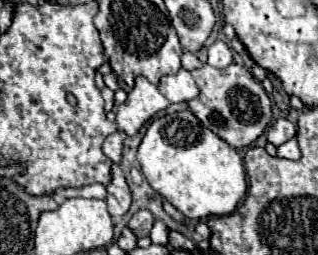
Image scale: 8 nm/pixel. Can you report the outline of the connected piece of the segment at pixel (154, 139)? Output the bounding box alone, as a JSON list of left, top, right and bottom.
[137,111,247,219]

